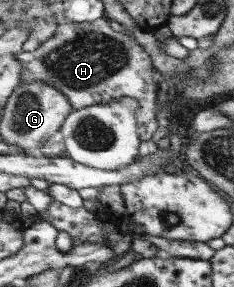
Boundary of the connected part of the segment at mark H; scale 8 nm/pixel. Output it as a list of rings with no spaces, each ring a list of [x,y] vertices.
[[[100,18],[96,21],[87,22],[66,22],[62,23],[57,33],[49,41],[34,52],[22,51],[17,54],[17,58],[22,63],[21,70],[22,84],[32,84],[40,81],[52,85],[66,95],[74,110],[94,106],[95,104],[109,103],[113,100],[124,98],[136,98],[141,102],[141,107],[137,110],[138,128],[142,141],[150,142],[150,138],[159,129],[158,124],[158,102],[156,102],[156,82],[154,82],[153,59],[149,51],[131,35],[114,32],[108,19]]]

